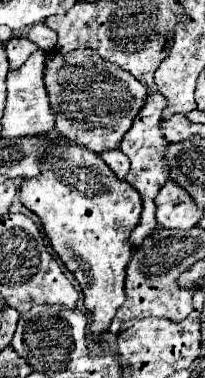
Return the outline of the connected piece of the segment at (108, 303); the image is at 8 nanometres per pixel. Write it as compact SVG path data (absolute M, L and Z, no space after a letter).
M58 142L54 146L54 152L44 154L40 162L40 174L22 180L20 202L40 218L50 246L78 280L84 294L84 306L92 314L90 332L94 336L94 342L100 342L98 336L108 332L108 326L126 296L124 278L132 254L132 248L126 240L134 226L140 222L140 194L128 182L118 180L116 174L106 166L106 162L92 150L86 150L74 142Z

